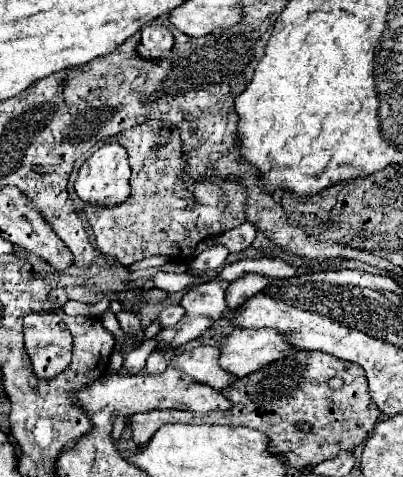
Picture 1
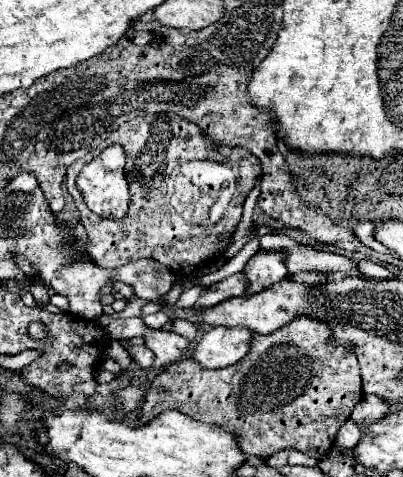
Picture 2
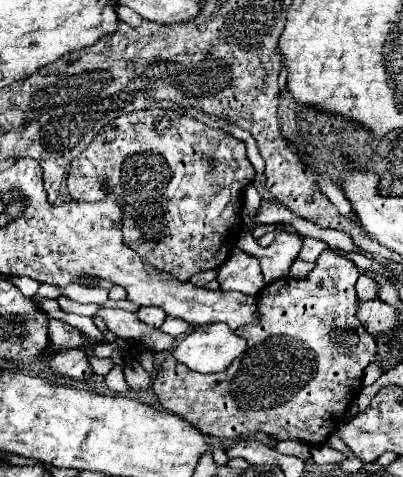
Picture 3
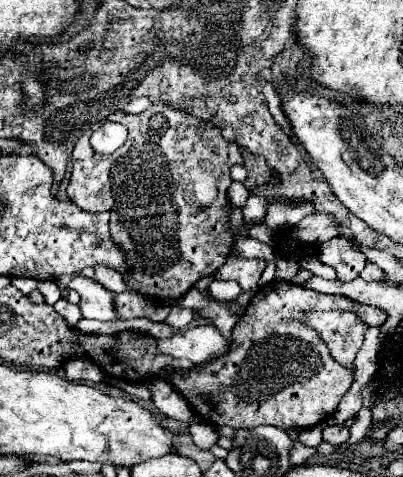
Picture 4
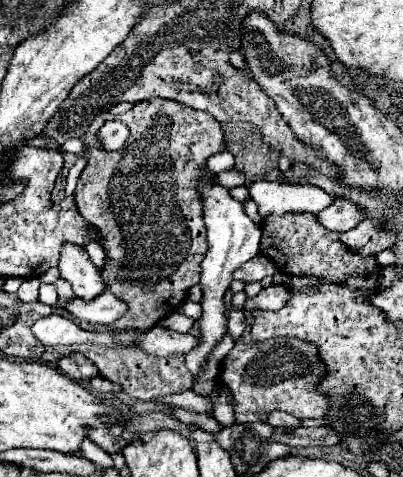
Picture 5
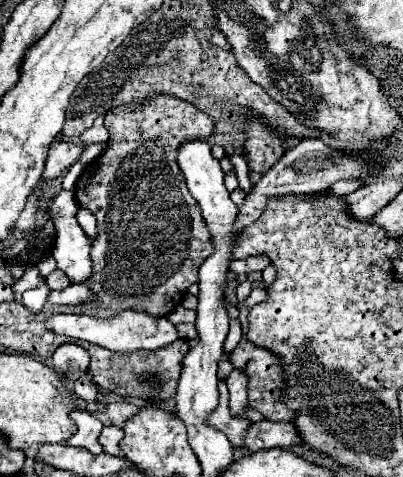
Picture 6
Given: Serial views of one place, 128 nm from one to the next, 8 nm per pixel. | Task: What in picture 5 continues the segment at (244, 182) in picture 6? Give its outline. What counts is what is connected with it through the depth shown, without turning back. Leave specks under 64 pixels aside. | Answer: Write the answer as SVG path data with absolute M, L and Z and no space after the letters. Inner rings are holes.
M258 180L250 184L250 196L258 204L260 216L284 212L322 212L336 200L334 194L312 184L286 184Z

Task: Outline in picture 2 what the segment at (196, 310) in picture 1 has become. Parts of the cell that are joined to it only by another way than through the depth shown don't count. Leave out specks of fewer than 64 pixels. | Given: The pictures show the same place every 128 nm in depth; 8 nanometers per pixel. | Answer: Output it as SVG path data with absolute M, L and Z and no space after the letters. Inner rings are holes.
M244 272L228 276L226 280L206 288L206 292L194 304L196 308L210 308L220 300L228 300L232 296L244 296L244 288L248 288L248 280L244 280Z

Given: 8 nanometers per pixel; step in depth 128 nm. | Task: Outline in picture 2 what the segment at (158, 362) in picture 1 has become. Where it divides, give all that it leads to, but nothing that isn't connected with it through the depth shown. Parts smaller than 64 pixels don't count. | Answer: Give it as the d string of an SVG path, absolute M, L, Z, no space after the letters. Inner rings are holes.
M145 345L131 346L128 348L128 352L142 369L150 368L155 360L154 353Z

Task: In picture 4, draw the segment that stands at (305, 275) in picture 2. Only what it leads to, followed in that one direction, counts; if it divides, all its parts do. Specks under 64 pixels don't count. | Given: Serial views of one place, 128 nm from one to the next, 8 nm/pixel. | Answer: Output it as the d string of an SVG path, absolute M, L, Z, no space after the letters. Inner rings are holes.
M338 236L320 244L320 262L336 270L340 282L350 282L360 276L366 266L366 254L362 254L356 240ZM272 280L270 284L264 284L258 288L258 294L250 300L250 306L242 320L232 330L232 344L226 356L210 362L204 370L196 372L190 370L184 376L176 376L172 384L180 390L180 394L188 400L188 404L196 410L196 414L206 420L214 422L216 426L232 426L232 428L256 428L262 424L276 426L280 430L286 428L310 428L330 414L336 412L342 396L352 384L354 372L344 366L340 366L328 352L322 338L312 330L306 328L300 322L300 316L306 310L348 310L356 312L368 326L382 326L386 322L386 312L376 306L364 306L358 302L352 302L344 296L332 296L314 292L308 288L300 288L298 284L284 282L284 280Z

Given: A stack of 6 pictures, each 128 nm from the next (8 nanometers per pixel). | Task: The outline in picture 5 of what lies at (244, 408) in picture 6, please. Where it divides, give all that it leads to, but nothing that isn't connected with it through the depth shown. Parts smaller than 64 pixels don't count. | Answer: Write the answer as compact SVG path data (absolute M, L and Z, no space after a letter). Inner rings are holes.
M273 411L267 417L268 424L273 427L282 427L286 430L294 430L300 427L300 420L296 417L281 411Z

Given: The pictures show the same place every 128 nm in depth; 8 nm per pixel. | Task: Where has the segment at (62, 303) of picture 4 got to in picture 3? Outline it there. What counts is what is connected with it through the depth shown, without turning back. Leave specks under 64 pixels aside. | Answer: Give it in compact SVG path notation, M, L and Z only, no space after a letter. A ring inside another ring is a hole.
M50 319L48 333L54 354L66 348L81 348L83 346L84 334L61 320ZM84 347L90 366L96 375L105 376L114 366L111 358L95 357L90 347Z

